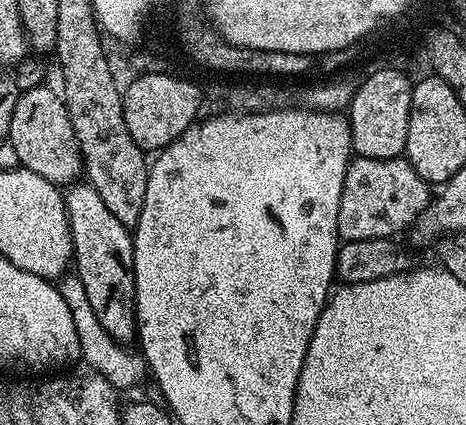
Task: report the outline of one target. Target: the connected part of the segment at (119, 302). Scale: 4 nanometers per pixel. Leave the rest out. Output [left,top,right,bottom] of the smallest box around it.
[64,180,137,344]

